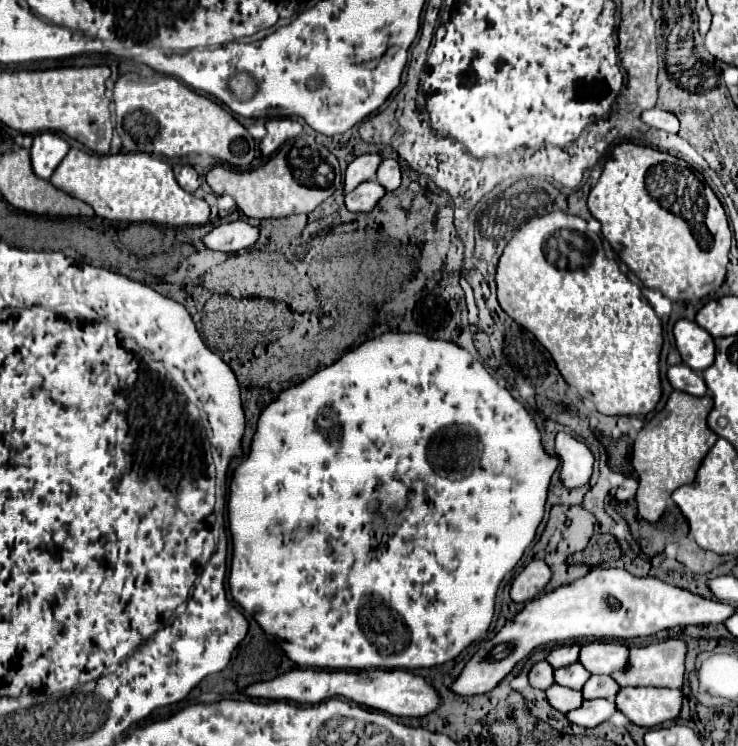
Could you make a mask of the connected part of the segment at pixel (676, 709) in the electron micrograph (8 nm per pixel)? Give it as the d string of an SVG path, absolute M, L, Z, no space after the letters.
M620 688L614 702L632 724L652 728L680 714L682 692L670 688Z

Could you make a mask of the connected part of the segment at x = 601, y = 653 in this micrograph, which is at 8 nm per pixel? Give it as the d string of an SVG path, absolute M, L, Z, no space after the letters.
M588 642L580 646L578 662L590 674L612 674L626 666L628 648L624 644L610 642Z

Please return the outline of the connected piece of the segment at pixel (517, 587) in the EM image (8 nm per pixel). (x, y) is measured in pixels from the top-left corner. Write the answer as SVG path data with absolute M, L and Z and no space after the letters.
M532 560L512 582L510 596L514 602L530 602L538 594L544 592L546 584L550 582L550 568L544 560Z

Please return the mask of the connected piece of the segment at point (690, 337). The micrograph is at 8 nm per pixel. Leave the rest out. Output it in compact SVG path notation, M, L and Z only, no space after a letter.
M678 320L674 324L674 340L682 362L692 370L702 372L714 362L714 340L696 322Z

